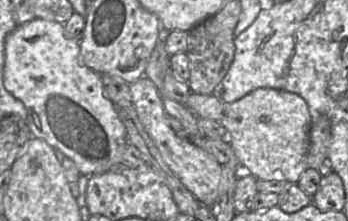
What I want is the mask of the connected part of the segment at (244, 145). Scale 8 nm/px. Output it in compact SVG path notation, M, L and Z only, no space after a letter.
M263 87L229 103L213 94L191 92L185 106L196 116L216 120L227 129L227 140L240 164L240 170L244 169L257 179L297 183L308 168L307 154L312 118L307 102L300 95Z

